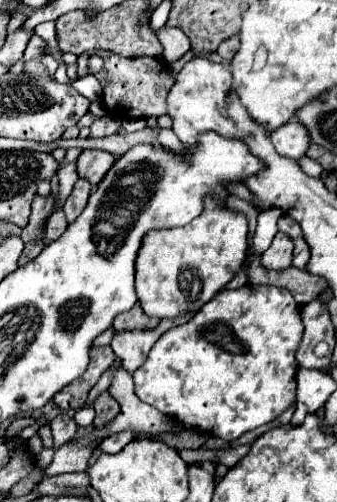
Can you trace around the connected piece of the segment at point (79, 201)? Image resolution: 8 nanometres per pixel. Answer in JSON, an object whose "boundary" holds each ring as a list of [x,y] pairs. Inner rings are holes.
{"boundary":[[[79,177],[73,191],[71,191],[71,195],[67,197],[67,201],[63,205],[63,211],[65,211],[69,223],[75,221],[81,215],[81,211],[85,209],[89,193],[91,193],[91,185],[87,185],[87,181],[83,181],[83,177]]]}

